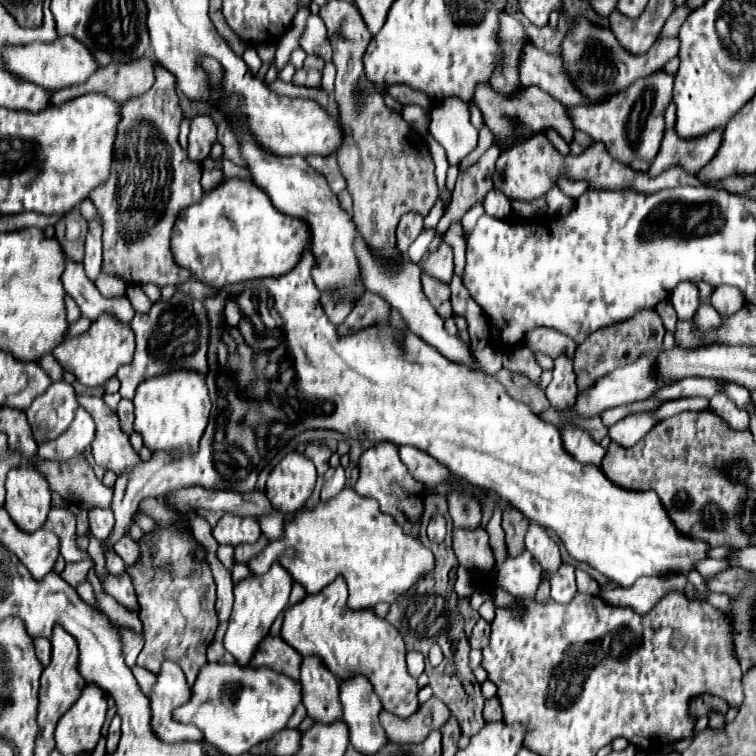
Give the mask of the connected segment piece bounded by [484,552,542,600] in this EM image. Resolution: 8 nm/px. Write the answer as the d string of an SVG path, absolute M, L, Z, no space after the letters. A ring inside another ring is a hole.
M522 552L516 558L508 558L504 566L494 566L490 576L484 580L488 586L502 586L514 596L530 600L536 594L542 568L530 552Z

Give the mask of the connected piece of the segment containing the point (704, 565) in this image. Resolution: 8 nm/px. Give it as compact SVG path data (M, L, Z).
M724 556L722 558L706 558L706 562L698 562L696 570L698 570L706 580L712 580L716 574L720 574L722 570L726 570L729 567L729 560Z

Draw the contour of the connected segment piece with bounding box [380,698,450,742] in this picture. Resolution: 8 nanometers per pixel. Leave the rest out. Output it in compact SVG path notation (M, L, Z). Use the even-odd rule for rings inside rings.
M430 698L412 716L400 718L386 710L380 712L380 724L392 742L420 742L428 732L438 730L450 718L450 710L442 700Z

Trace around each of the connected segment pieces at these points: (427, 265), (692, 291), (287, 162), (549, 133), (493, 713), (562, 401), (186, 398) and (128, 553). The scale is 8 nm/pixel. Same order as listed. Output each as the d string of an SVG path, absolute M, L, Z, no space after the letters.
M442 244L436 252L432 252L426 260L422 260L422 270L424 274L450 284L452 274L454 274L454 264L452 264L452 246Z
M680 282L670 294L670 302L676 308L680 320L690 320L694 316L694 310L700 306L698 288L690 282Z
M232 126L232 132L236 132L238 136L240 154L252 174L252 180L270 196L272 204L284 214L298 216L310 222L310 248L318 258L318 266L314 270L314 280L318 282L318 288L338 290L342 298L360 296L364 292L364 284L360 280L358 258L352 250L356 228L350 214L340 208L340 202L332 194L326 178L316 172L302 156L278 156L258 146L248 126Z
M548 128L544 134L546 134L546 138L548 138L548 140L550 140L550 142L552 142L552 144L562 152L562 154L568 154L568 142L566 142L566 140L556 132L556 130Z
M496 696L486 700L484 718L486 718L486 722L494 722L494 720L498 722L498 720L502 720L502 706L500 706L500 700Z
M560 354L554 358L554 378L548 384L546 398L556 410L568 410L574 404L574 398L578 394L576 388L576 374L572 370L572 360L566 354Z
M180 368L174 372L166 372L162 376L144 380L136 388L134 406L136 406L134 430L142 434L144 444L152 452L172 450L172 448L178 448L180 452L196 452L210 414L206 376L196 370Z
M126 534L124 538L120 538L120 540L114 544L114 550L116 550L116 554L118 554L120 558L124 558L126 566L134 564L134 562L138 560L138 556L140 556L138 544L136 544L128 534Z

